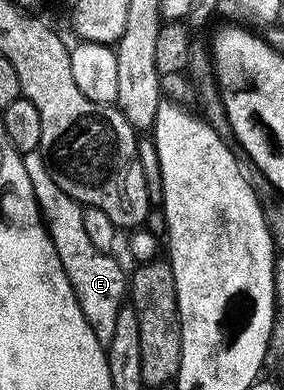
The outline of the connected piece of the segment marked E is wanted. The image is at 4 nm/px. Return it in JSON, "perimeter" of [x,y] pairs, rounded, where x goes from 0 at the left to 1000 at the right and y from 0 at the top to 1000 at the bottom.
{"perimeter":[[[141,385],[95,390],[81,405],[130,531],[144,538],[144,562],[194,628],[194,649],[208,649],[222,700],[236,700],[236,721],[278,772],[278,792],[292,792],[292,813],[306,813],[306,833],[320,833],[342,872],[373,885],[405,854],[408,815],[447,767],[447,695],[426,687],[408,651],[335,638],[292,577],[289,523],[194,474],[194,454],[180,454],[173,423]]]}

